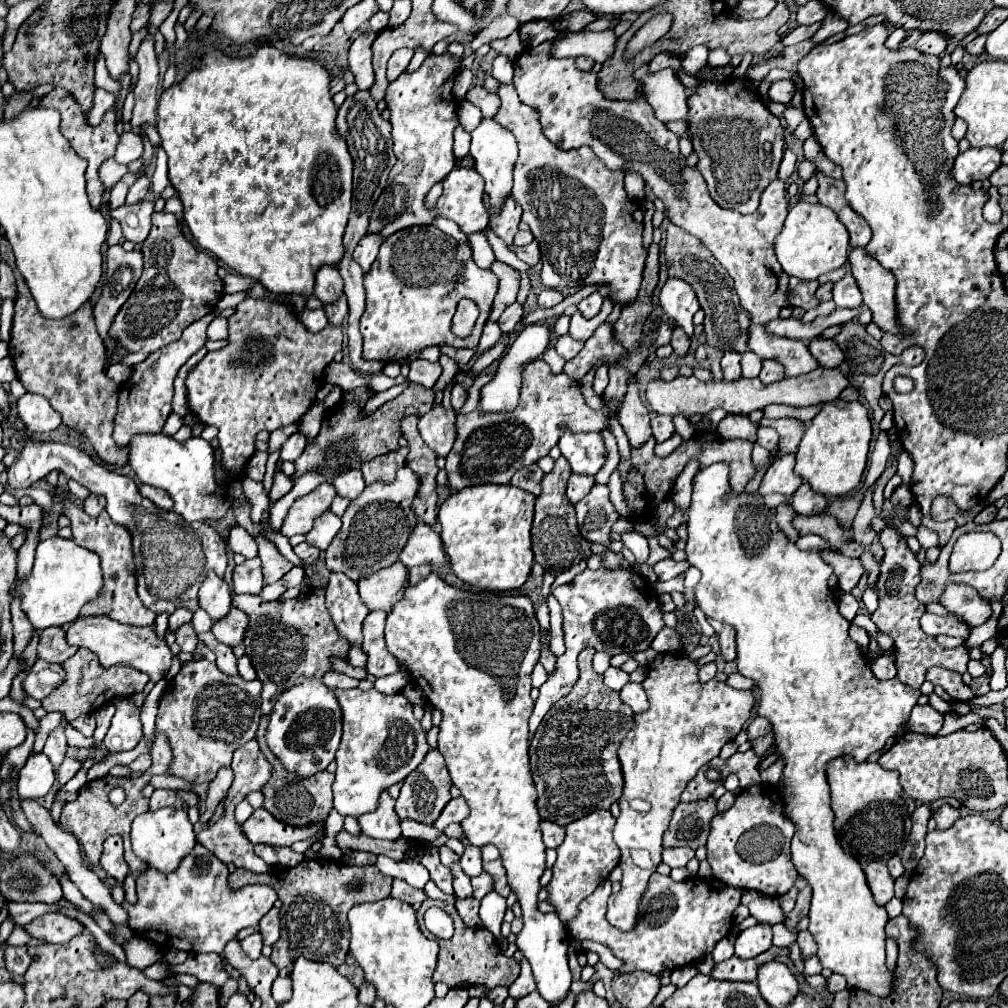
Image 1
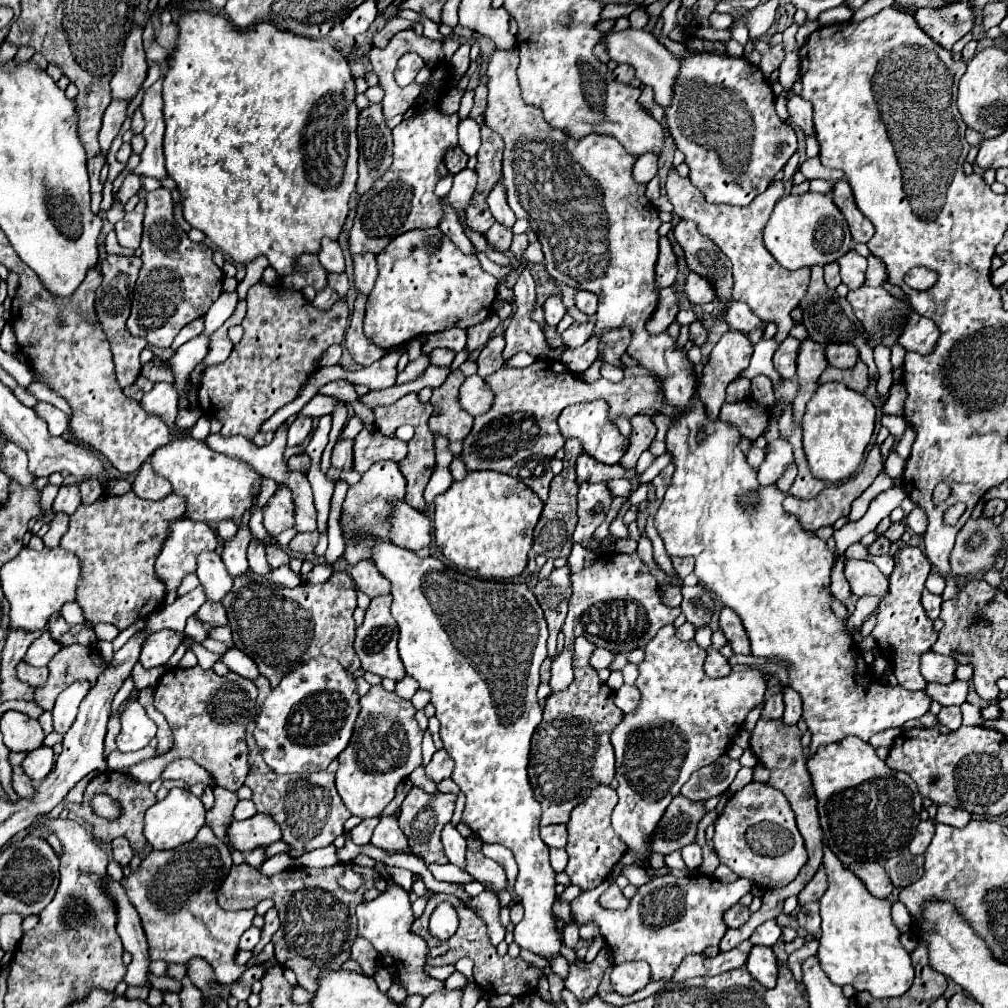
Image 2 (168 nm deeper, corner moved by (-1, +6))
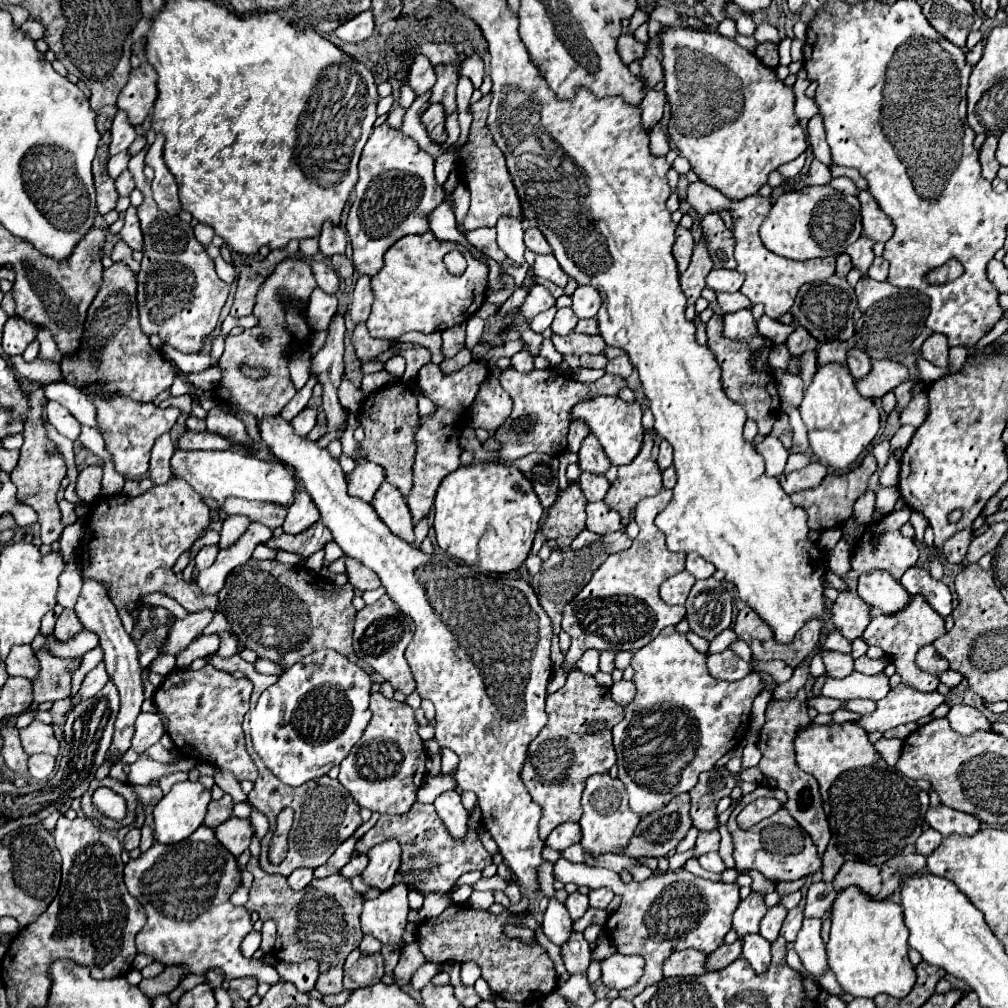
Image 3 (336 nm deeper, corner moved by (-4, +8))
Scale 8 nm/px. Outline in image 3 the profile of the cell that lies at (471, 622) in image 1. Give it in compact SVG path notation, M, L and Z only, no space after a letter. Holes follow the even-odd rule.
M270 416L268 420L260 420L258 422L260 426L260 434L262 434L262 440L264 444L274 452L274 456L284 462L284 464L290 464L294 470L296 470L296 476L302 480L302 484L306 486L308 494L312 496L314 504L318 506L320 514L322 514L322 522L330 528L336 544L342 548L342 552L348 556L348 558L356 558L360 560L364 566L370 566L382 580L384 588L386 588L386 594L394 600L394 604L402 610L402 612L408 612L408 616L414 620L414 626L416 626L416 632L414 632L414 638L412 642L408 644L406 648L406 660L412 668L412 674L414 674L414 680L416 680L416 690L420 692L422 698L428 698L434 702L436 706L436 714L438 714L438 726L436 728L436 740L440 746L446 746L450 750L454 750L460 758L460 764L456 768L456 782L458 782L458 788L460 790L472 790L476 796L478 796L478 806L482 810L482 824L484 828L490 832L490 836L496 840L502 856L504 856L504 862L508 864L508 868L512 870L512 874L518 878L520 886L524 890L538 890L540 884L538 884L538 868L546 862L544 856L542 856L542 850L544 850L544 842L538 838L538 820L542 816L542 806L536 804L534 800L530 800L530 794L524 786L524 782L520 780L520 770L524 766L524 760L526 760L526 752L528 752L528 744L538 736L538 732L542 730L542 726L546 724L546 712L544 712L544 702L546 702L546 686L548 686L548 680L552 676L552 666L550 666L550 644L552 644L552 624L550 624L550 618L546 616L546 612L542 610L542 606L538 604L538 598L532 590L532 586L524 580L510 580L510 578L498 578L498 576L490 576L490 574L484 574L484 572L478 572L478 570L472 570L470 566L462 564L462 562L456 562L454 558L448 558L444 552L438 552L438 554L424 554L422 550L416 550L412 544L404 542L400 536L392 534L388 530L386 524L382 524L382 520L378 518L376 510L360 500L360 498L352 498L348 492L346 492L346 478L342 474L342 468L340 464L330 456L330 452L326 448L318 448L316 442L308 442L306 438L300 438L294 434L290 422L282 420L280 416Z

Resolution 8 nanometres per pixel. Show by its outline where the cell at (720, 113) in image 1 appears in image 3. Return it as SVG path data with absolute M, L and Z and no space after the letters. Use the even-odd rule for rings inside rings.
M664 26L660 44L664 56L664 92L670 102L670 142L680 156L690 162L702 182L720 190L730 200L744 200L768 182L770 172L798 158L808 148L806 132L798 126L798 118L794 116L792 88L784 86L774 70L764 66L752 52L716 32L682 26Z

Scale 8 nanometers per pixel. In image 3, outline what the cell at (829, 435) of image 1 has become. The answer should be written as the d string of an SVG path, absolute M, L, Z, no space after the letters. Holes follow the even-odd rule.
M826 364L818 368L812 384L804 392L800 404L802 420L808 428L808 444L816 460L832 470L846 470L868 448L880 428L878 408L854 388L854 378L842 364Z

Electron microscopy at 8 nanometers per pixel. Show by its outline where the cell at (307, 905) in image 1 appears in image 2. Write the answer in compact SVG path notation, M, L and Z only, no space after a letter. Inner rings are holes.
M243 862L231 868L229 876L217 890L217 900L223 910L247 910L255 908L261 900L271 898L281 920L279 930L271 938L275 946L275 958L281 966L291 968L297 974L301 988L315 992L321 970L339 970L341 964L349 960L351 944L357 938L355 908L363 902L363 892L375 886L375 870L365 866L353 866L351 870L363 878L363 886L357 892L347 892L339 886L337 880L345 874L343 866L303 866L283 870L275 876L263 876L257 872L257 868Z

